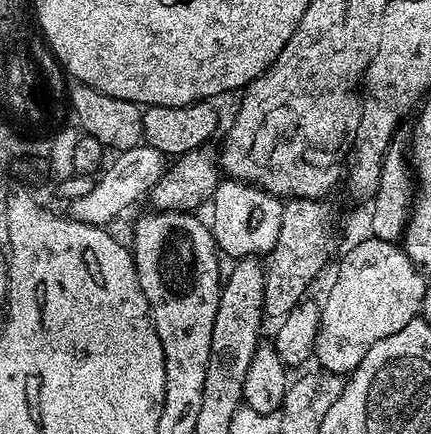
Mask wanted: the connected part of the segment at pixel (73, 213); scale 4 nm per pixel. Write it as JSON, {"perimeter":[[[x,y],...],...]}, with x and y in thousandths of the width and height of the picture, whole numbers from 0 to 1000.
{"perimeter":[[[323,332],[302,346],[285,346],[271,357],[265,376],[248,380],[220,417],[213,442],[204,452],[186,452],[186,461],[160,468],[160,500],[206,521],[253,523],[262,502],[274,502],[299,475],[346,449],[348,435],[369,419],[390,389],[387,357],[374,355],[362,341]]]}

